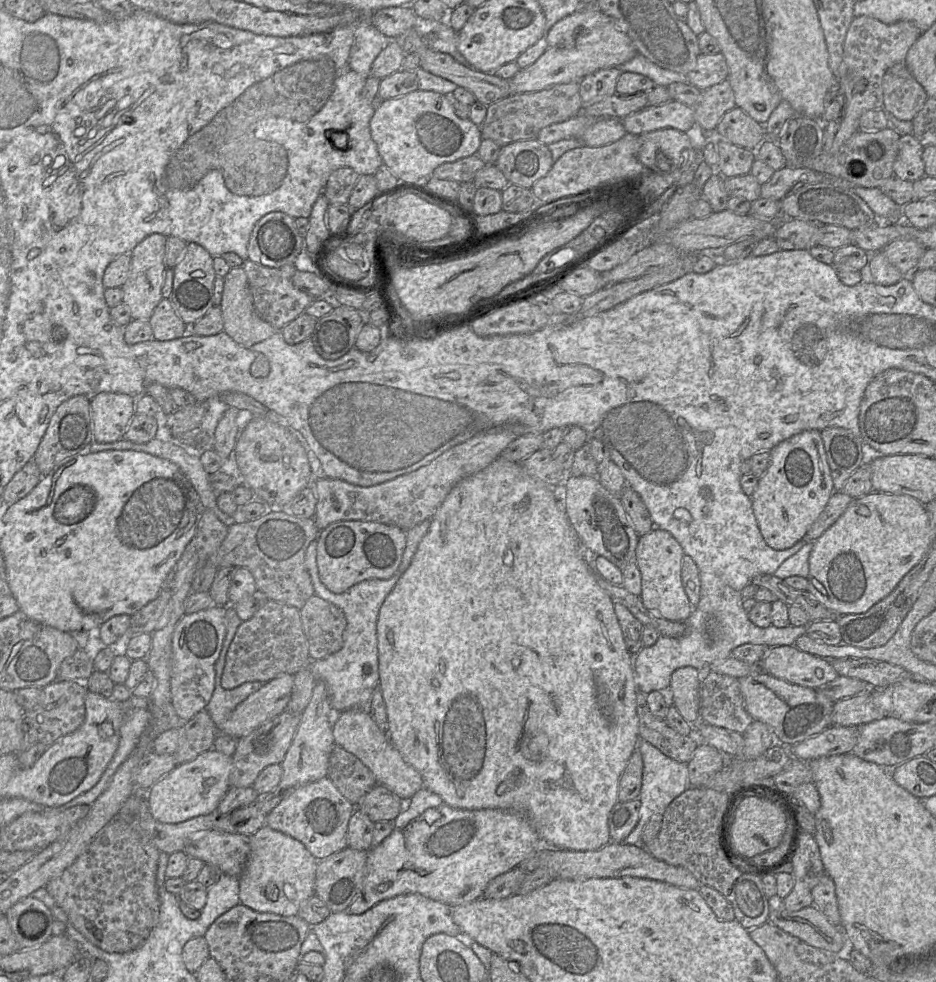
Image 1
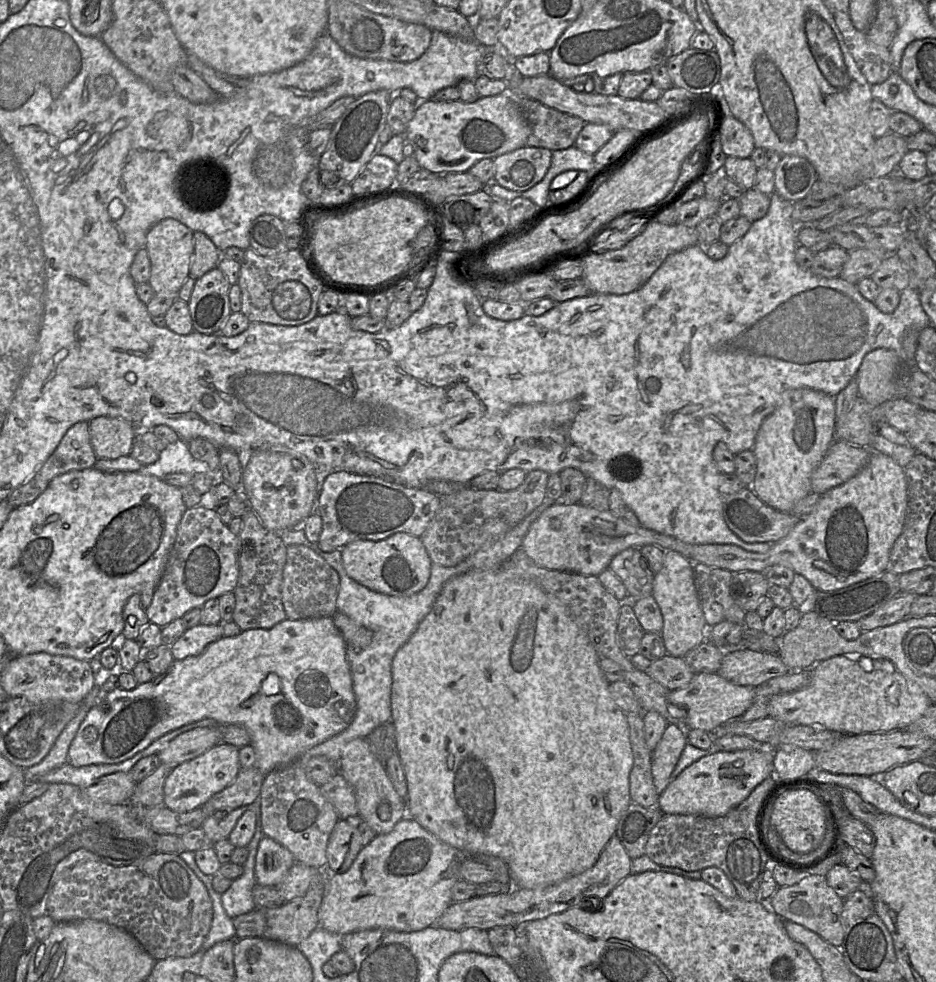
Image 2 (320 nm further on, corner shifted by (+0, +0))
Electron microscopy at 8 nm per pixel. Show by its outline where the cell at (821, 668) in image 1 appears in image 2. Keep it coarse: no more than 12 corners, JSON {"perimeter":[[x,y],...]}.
{"perimeter":[[726,652],[717,673],[757,688],[789,672],[779,654]]}

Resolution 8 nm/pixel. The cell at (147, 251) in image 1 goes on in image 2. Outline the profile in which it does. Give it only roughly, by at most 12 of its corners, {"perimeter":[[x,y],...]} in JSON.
{"perimeter":[[176,219],[147,231],[148,283],[179,293],[190,277],[193,231]]}

